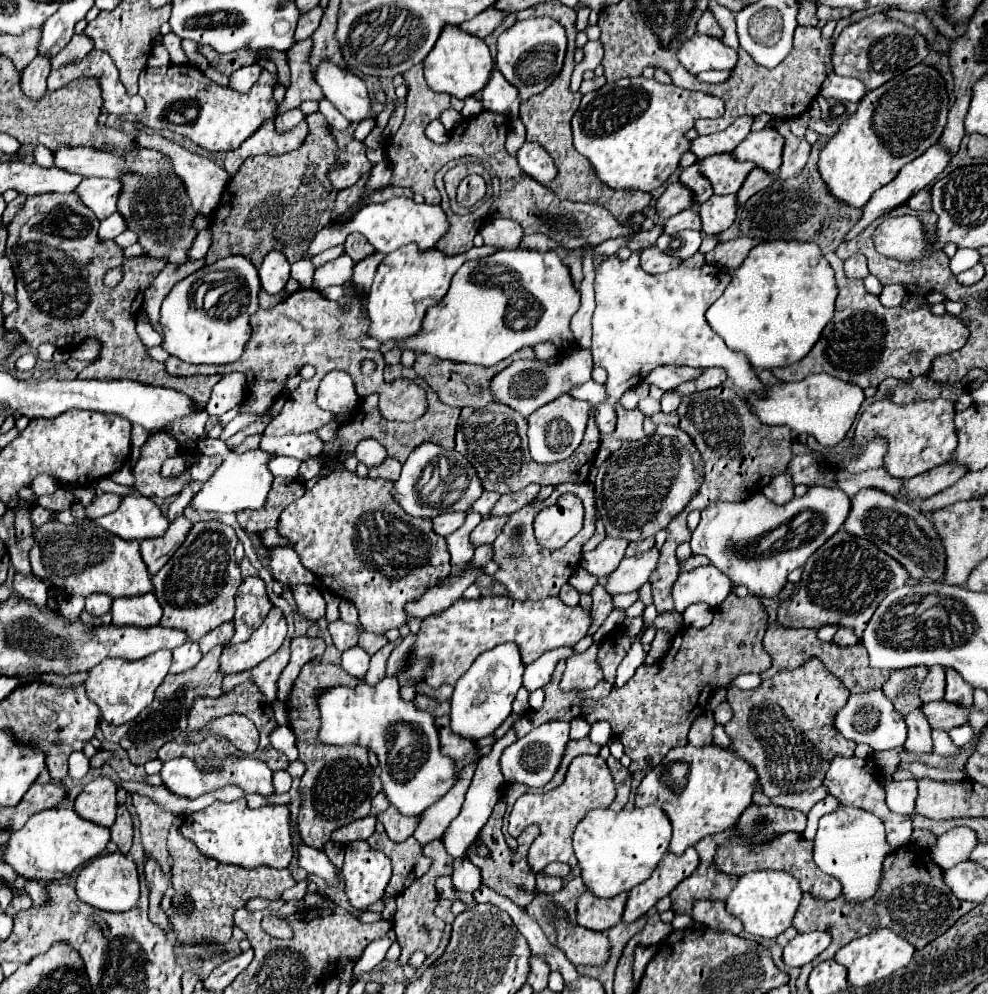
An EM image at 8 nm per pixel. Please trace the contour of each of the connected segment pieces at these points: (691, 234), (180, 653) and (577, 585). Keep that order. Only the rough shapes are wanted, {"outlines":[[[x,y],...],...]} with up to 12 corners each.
{"outlines":[[[696,230],[662,234],[656,246],[670,256],[690,258],[702,234]],[[196,642],[172,650],[170,674],[194,668],[200,662]],[[579,566],[568,583],[590,593],[598,579]]]}

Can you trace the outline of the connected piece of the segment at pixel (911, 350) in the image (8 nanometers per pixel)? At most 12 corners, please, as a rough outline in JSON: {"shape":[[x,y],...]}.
{"shape":[[826,256],[838,296],[786,382],[832,374],[860,388],[926,374],[968,328],[930,308],[884,308]]}

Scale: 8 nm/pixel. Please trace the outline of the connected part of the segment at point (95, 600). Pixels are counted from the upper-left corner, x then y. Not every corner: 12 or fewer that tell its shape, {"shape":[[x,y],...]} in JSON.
{"shape":[[102,592],[86,598],[86,610],[92,616],[110,612],[112,598]]}

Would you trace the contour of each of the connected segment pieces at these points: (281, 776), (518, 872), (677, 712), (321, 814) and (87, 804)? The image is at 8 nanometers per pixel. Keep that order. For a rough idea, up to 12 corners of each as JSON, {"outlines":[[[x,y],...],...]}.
{"outlines":[[[274,772],[276,794],[284,794],[292,786],[292,776]],[[504,798],[498,800],[476,842],[490,856],[468,848],[482,884],[526,908],[536,896],[536,874],[526,858],[508,868],[502,836]],[[730,594],[580,716],[650,770],[716,688],[762,674],[768,614]],[[308,662],[288,712],[300,760],[298,828],[324,850],[382,790],[368,748],[318,738],[316,698],[358,684]],[[108,778],[84,786],[74,802],[80,818],[110,828],[116,786]]]}

